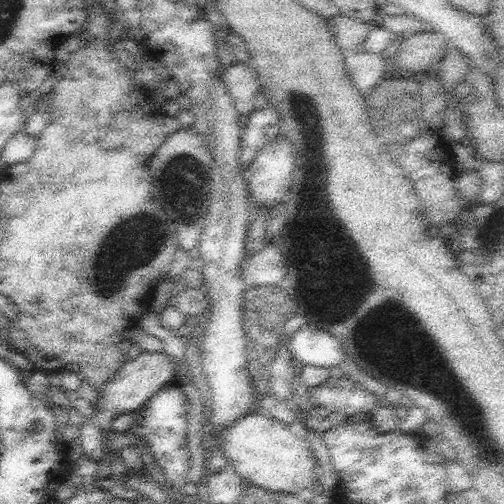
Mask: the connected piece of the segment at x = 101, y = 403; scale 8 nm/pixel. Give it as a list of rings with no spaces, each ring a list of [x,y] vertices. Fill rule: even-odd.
[[[165,351],[156,353],[141,353],[137,358],[131,359],[122,366],[106,384],[106,388],[98,394],[97,403],[94,405],[96,412],[94,422],[105,432],[111,431],[111,425],[118,416],[139,410],[146,404],[148,398],[166,382],[176,379],[179,366]]]

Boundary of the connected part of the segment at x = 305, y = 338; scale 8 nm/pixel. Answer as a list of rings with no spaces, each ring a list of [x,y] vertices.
[[[305,324],[286,339],[295,358],[303,366],[333,369],[346,361],[346,350],[334,334]]]

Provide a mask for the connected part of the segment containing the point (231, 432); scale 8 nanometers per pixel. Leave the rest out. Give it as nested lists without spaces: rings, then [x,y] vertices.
[[[248,411],[240,419],[222,429],[218,437],[222,454],[230,460],[236,472],[249,484],[256,485],[276,495],[294,495],[295,492],[311,489],[318,483],[320,466],[312,452],[309,439],[298,437],[289,425],[278,421],[266,412]]]

